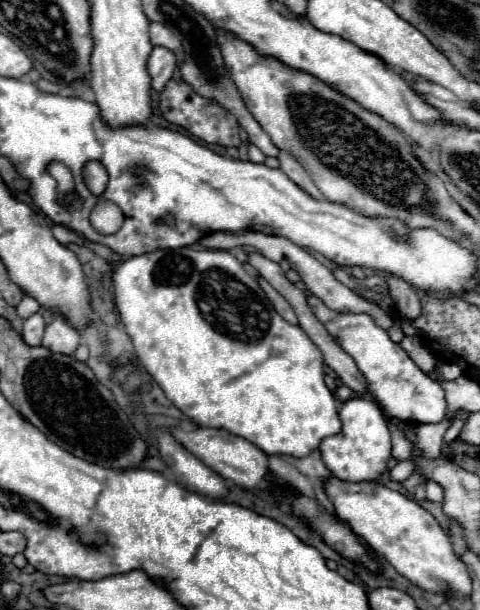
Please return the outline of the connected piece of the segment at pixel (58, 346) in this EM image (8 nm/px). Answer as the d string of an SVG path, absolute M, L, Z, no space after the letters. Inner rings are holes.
M55 315L55 319L47 325L43 335L43 347L47 347L53 353L73 355L79 347L79 331L69 325L61 315Z

